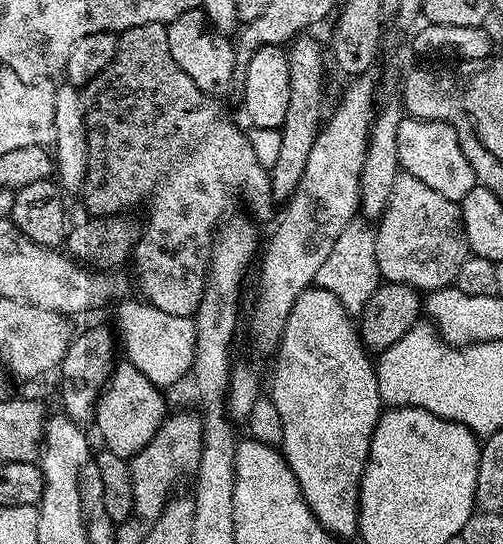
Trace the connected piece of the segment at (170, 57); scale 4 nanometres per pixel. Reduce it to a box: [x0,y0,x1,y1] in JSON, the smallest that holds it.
[82,24,274,317]

